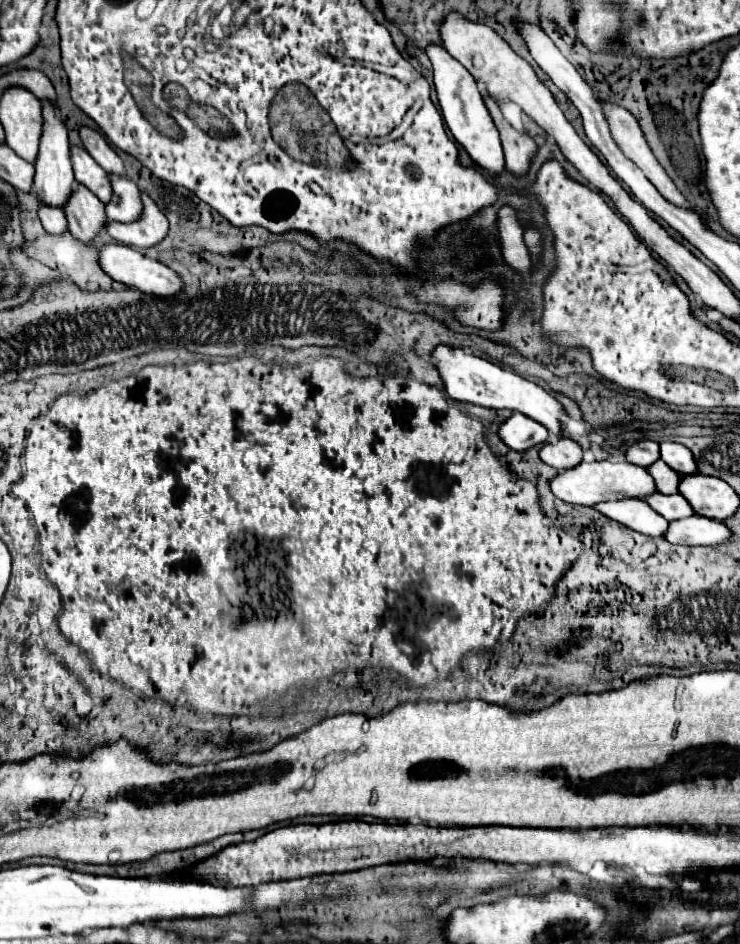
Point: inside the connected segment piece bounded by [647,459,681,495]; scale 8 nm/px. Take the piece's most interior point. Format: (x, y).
(667, 481)

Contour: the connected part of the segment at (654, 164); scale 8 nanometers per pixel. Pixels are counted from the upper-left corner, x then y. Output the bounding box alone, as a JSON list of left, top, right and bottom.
[605,107,687,209]

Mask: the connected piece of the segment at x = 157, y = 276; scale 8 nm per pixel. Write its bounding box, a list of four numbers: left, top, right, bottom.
[101,245,183,297]

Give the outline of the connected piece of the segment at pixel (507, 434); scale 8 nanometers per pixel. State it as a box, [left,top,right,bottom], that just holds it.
[499,413,549,451]

